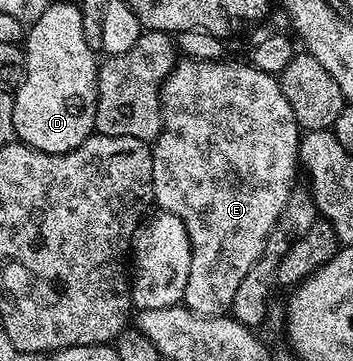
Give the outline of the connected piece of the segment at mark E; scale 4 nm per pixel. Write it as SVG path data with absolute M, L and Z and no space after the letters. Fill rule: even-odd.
M177 60L175 66L168 73L168 78L160 89L160 119L162 128L160 134L151 146L152 150L152 196L155 204L161 210L173 213L178 219L184 221L185 229L189 233L189 243L192 245L192 258L190 259L190 273L186 282L183 306L191 313L200 317L221 316L231 306L238 283L242 282L250 267L258 262L266 247L267 237L275 226L276 220L286 207L288 195L294 188L292 176L298 173L298 148L302 130L295 119L294 111L286 96L282 93L279 80L266 71L258 71L251 63L244 65L240 61L184 61Z

